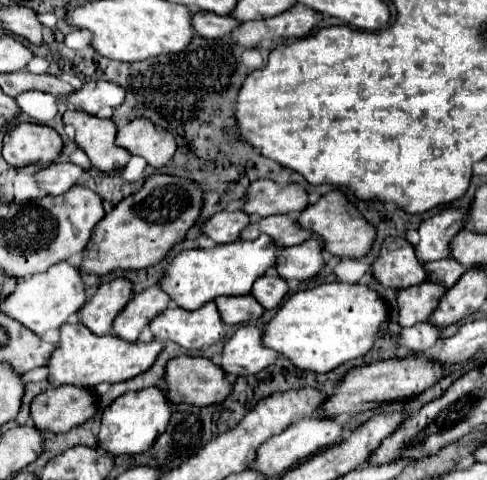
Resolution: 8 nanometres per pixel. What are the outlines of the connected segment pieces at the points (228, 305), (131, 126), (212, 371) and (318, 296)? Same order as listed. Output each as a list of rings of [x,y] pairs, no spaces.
[[[252,294],[246,296],[220,296],[214,300],[218,314],[224,324],[242,324],[248,320],[258,320],[264,312],[260,302],[252,298]]]
[[[136,118],[118,128],[116,146],[134,156],[142,156],[152,168],[162,168],[176,152],[176,140],[166,130],[158,130],[150,120]]]
[[[176,356],[166,364],[164,390],[166,390],[166,398],[174,406],[178,406],[178,404],[210,406],[210,404],[220,404],[232,392],[232,384],[224,378],[224,372],[220,372],[218,366],[212,364],[208,358]]]
[[[330,282],[292,294],[266,324],[262,342],[296,368],[324,374],[348,360],[362,358],[374,346],[384,322],[386,304],[372,288]]]

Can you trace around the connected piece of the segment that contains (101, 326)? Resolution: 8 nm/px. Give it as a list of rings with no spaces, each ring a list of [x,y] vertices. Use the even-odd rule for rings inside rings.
[[[114,278],[110,282],[104,282],[94,298],[90,298],[80,310],[80,322],[92,330],[98,336],[110,334],[112,322],[118,316],[118,312],[128,304],[132,296],[132,284],[124,278]]]

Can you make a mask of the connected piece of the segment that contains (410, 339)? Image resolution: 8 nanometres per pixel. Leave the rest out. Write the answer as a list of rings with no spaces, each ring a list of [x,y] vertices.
[[[420,322],[412,328],[402,328],[398,336],[400,354],[424,354],[436,344],[438,336],[440,330],[434,328],[432,324],[428,326],[428,322]]]

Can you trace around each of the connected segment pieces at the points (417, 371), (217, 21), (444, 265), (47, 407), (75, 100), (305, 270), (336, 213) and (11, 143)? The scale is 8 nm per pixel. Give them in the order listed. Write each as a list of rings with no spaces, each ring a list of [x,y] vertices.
[[[404,356],[398,360],[392,358],[350,368],[346,376],[336,384],[334,392],[324,400],[324,406],[322,408],[318,406],[318,412],[324,418],[336,418],[342,414],[358,414],[372,410],[379,407],[382,402],[396,402],[418,396],[420,392],[424,392],[426,388],[430,388],[440,380],[440,368],[442,364],[416,356]]]
[[[196,10],[192,18],[192,28],[198,36],[202,38],[220,38],[230,34],[240,22],[234,20],[232,16],[216,16],[212,12]]]
[[[452,258],[428,262],[428,264],[424,264],[424,270],[426,270],[426,274],[428,274],[426,280],[440,282],[440,284],[444,284],[446,288],[454,286],[454,284],[458,282],[458,278],[464,274],[464,268],[462,268],[456,260],[452,260]]]
[[[58,386],[58,388],[46,388],[40,392],[32,404],[30,404],[30,416],[34,420],[34,426],[38,430],[50,430],[54,434],[68,432],[74,426],[84,424],[88,418],[92,418],[96,412],[96,398],[90,390],[78,388],[78,386]]]
[[[106,80],[86,82],[82,88],[74,90],[66,98],[58,98],[58,102],[72,104],[74,108],[86,114],[98,114],[100,106],[110,106],[110,108],[120,106],[124,102],[124,88]]]
[[[310,238],[304,244],[282,248],[274,266],[274,272],[284,280],[308,280],[316,276],[322,266],[322,248],[318,238]]]
[[[340,190],[326,192],[318,202],[306,206],[298,216],[298,226],[304,230],[310,230],[314,236],[318,236],[324,244],[324,252],[330,252],[334,256],[346,256],[346,258],[362,258],[372,248],[372,242],[376,238],[374,226],[368,224],[362,214],[344,198]]]
[[[18,122],[14,128],[10,128],[2,146],[4,160],[14,168],[28,164],[52,164],[60,152],[60,134],[54,128],[32,122]]]

